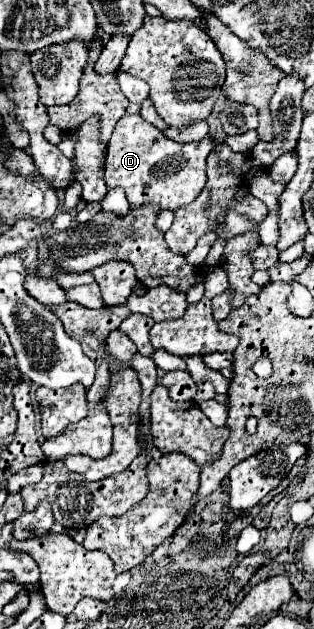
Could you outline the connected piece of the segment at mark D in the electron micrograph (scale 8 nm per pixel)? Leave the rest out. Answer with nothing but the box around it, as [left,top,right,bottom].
[105,115,219,211]

